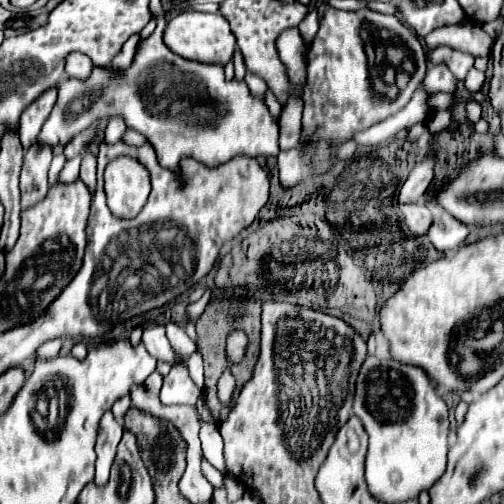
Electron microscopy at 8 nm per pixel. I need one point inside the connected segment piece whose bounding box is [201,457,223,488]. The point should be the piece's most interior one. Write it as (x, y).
(215, 477)

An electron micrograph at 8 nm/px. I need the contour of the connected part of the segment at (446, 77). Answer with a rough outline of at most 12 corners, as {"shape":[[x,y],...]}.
{"shape":[[445,64],[427,70],[423,88],[457,92],[457,78]]}

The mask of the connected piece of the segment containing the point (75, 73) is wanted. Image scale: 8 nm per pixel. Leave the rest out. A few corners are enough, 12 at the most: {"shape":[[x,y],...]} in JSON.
{"shape":[[81,52],[65,60],[65,74],[83,80],[91,74],[93,62]]}

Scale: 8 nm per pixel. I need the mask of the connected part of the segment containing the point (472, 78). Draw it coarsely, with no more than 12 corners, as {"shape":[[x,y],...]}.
{"shape":[[471,68],[464,84],[470,92],[480,90],[486,80],[485,73]]}

